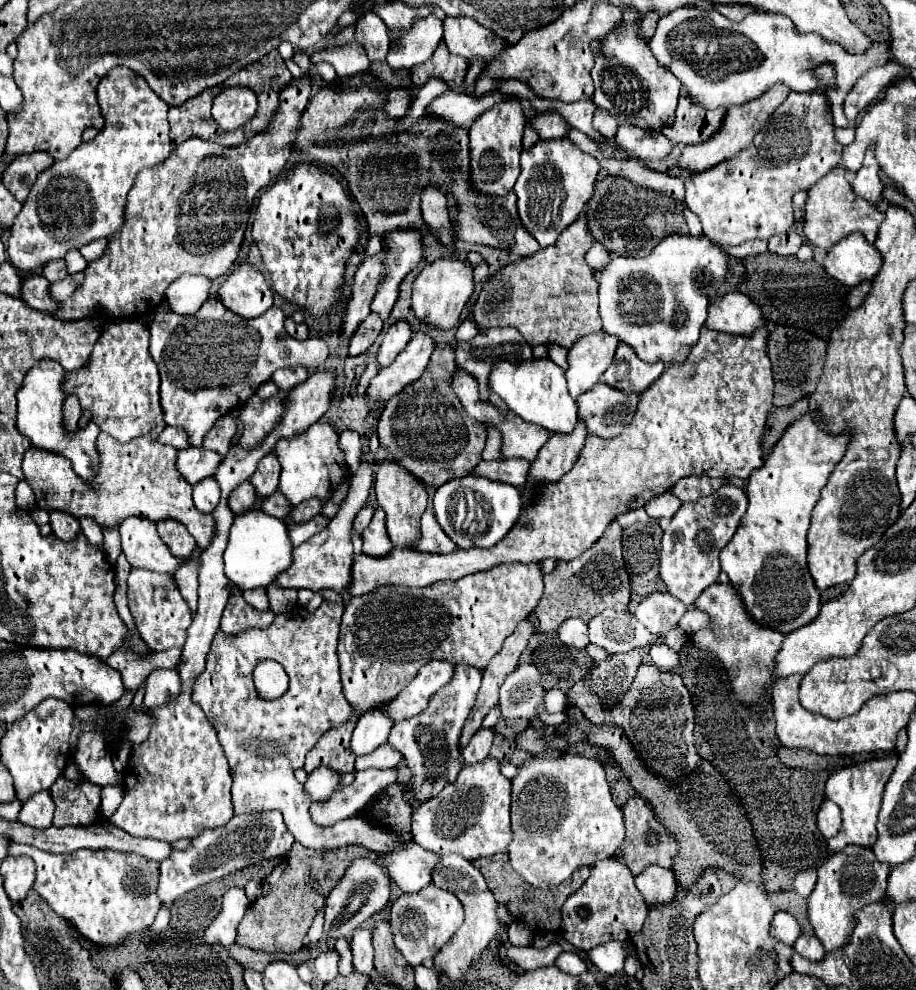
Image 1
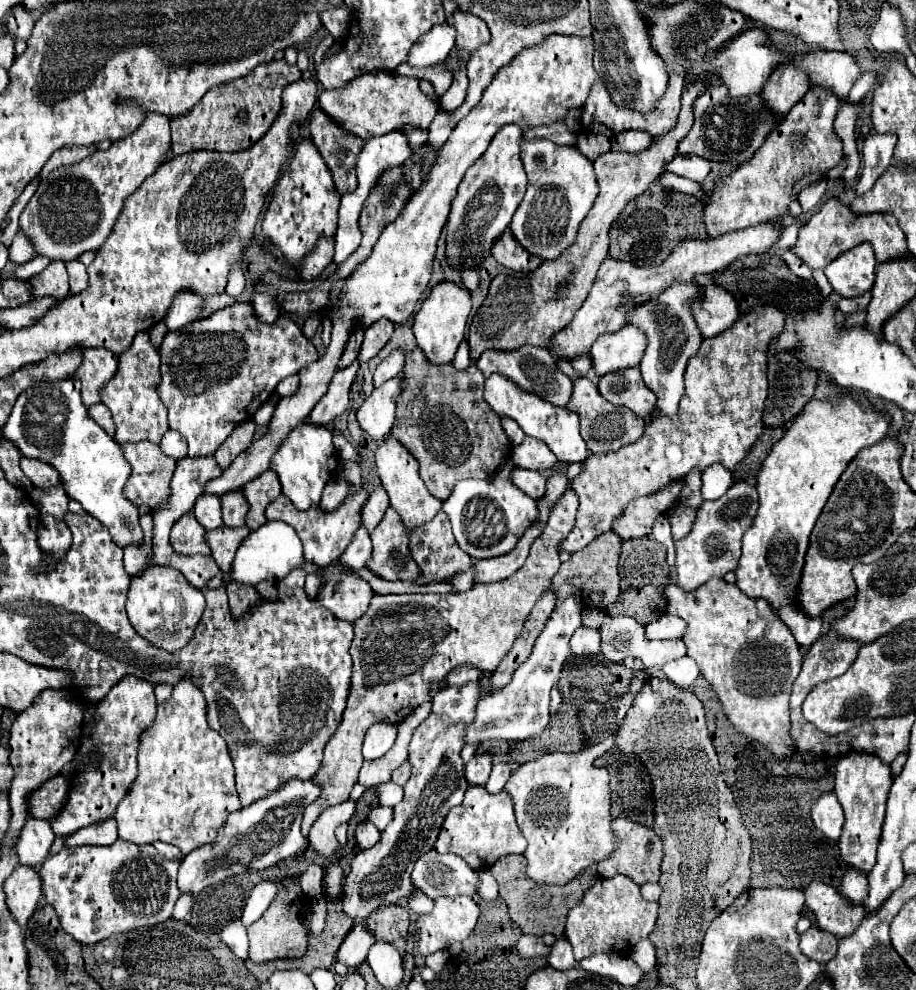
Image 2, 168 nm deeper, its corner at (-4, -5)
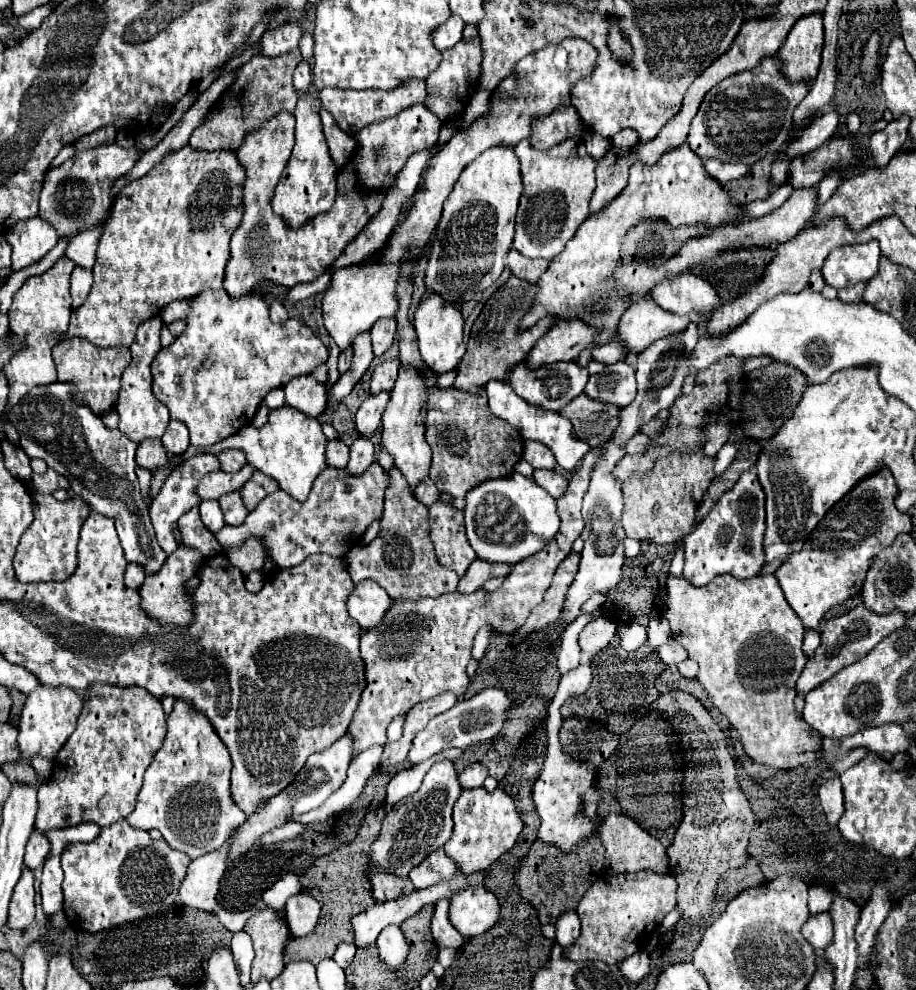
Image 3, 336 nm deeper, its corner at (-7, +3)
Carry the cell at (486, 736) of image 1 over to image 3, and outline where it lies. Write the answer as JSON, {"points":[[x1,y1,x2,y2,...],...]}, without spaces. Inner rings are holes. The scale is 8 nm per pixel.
{"points":[[474,762,470,766,466,766,466,770,458,776,458,782,462,786,462,790,470,790,470,788,480,788,484,778,488,776,488,768]]}

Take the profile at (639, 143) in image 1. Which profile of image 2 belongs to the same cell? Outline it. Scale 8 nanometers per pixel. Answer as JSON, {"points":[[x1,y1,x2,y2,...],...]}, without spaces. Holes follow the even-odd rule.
{"points":[[677,154,671,162,665,164,665,170,667,172,673,172,677,176,685,176,685,178,691,178,695,182,701,182,707,172,709,172,709,160,701,158,701,156,695,156,695,154]]}

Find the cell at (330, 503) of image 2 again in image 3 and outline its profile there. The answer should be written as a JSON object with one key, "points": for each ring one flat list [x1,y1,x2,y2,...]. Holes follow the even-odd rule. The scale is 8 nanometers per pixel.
{"points":[[358,438,352,446,350,446,350,462,348,462,348,470,352,474,362,474,366,472,366,468,374,462,374,446,370,440,366,438]]}

